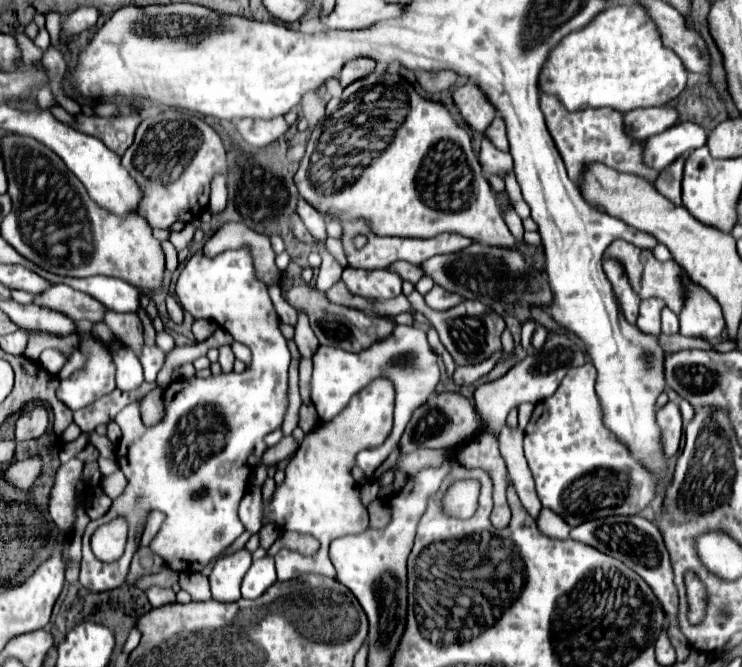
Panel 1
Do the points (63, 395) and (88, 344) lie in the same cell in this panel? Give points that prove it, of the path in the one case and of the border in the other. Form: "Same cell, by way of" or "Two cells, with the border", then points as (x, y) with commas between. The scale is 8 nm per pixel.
Same cell, by way of (92, 379)

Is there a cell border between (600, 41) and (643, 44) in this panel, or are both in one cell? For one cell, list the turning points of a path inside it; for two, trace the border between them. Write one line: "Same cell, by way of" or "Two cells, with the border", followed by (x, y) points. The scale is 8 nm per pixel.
Same cell, by way of (641, 39)

